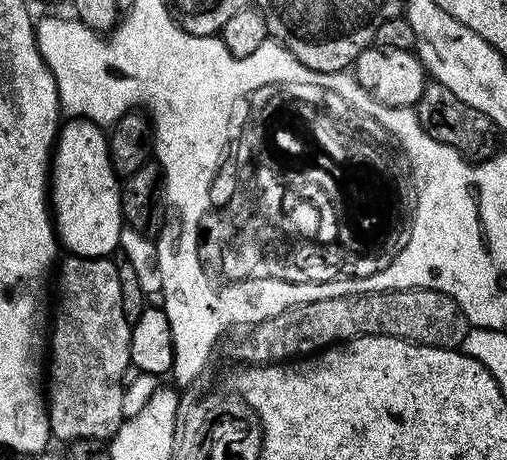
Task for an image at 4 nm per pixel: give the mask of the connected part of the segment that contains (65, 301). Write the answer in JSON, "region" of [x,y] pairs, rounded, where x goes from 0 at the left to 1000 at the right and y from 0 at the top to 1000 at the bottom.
{"region":[[[138,554],[122,572],[122,583],[110,589],[110,615],[114,607],[114,678],[103,685],[103,717],[95,728],[95,900],[99,907],[99,941],[108,957],[130,954],[199,954],[215,959],[233,939],[233,928],[245,909],[239,893],[239,863],[245,843],[245,826],[250,822],[249,804],[258,804],[256,785],[256,715],[258,702],[245,689],[245,663],[237,637],[237,593],[229,585],[223,561],[203,559],[183,563],[164,554]]]}

